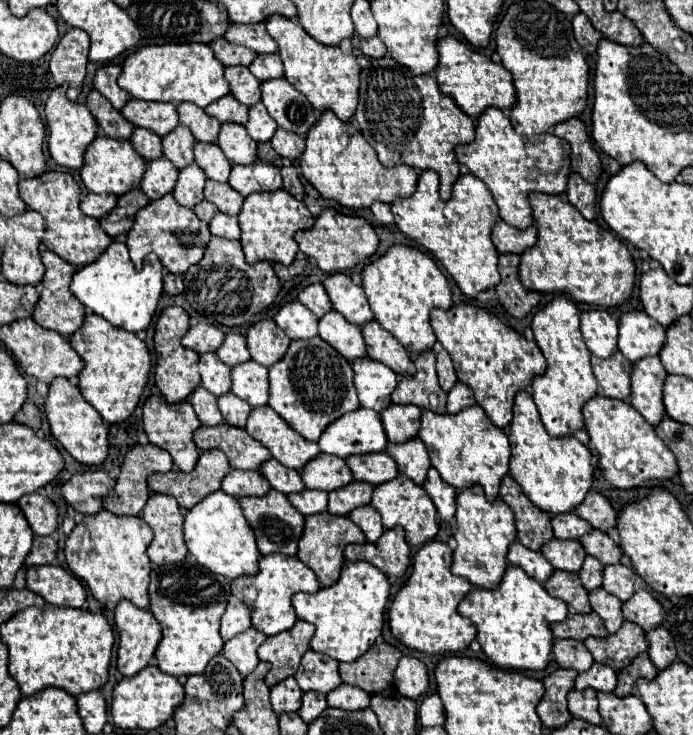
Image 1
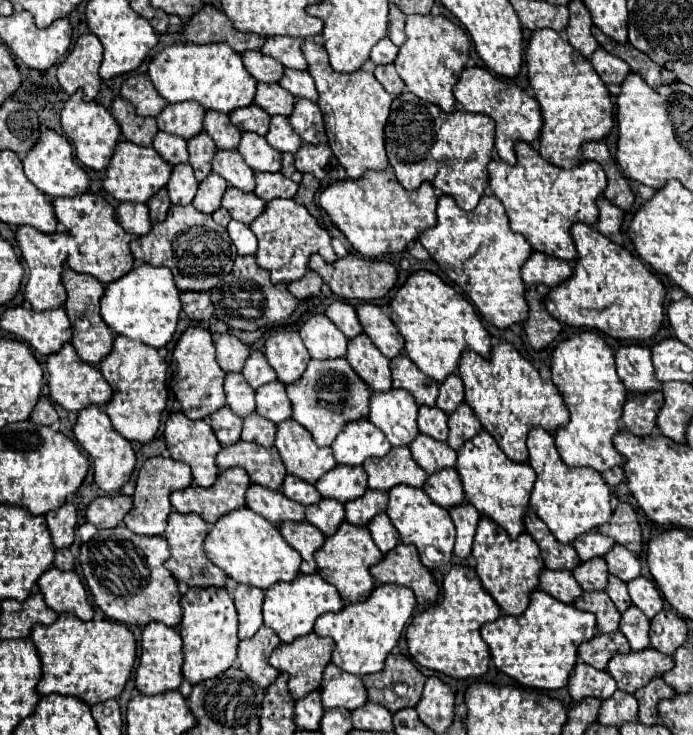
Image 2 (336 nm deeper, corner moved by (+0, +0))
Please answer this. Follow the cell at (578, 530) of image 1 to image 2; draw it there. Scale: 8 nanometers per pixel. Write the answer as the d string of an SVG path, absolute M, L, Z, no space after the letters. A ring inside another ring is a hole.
M599 531L585 533L573 541L573 547L575 547L577 555L581 557L581 561L589 561L593 557L605 557L613 549L613 545L615 545L615 541L601 535Z

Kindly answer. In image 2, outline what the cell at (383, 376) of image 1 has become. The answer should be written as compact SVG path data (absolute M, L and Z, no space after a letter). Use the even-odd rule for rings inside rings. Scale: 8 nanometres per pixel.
M391 389L371 395L369 421L385 433L391 445L409 445L419 435L417 411L419 405L405 389Z

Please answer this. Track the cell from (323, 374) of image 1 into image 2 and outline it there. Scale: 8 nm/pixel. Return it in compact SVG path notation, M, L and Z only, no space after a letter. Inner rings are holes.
M311 359L307 371L295 383L287 385L287 395L293 403L293 419L311 431L313 441L321 447L331 445L337 433L355 419L369 417L369 395L371 389L351 369L347 359Z

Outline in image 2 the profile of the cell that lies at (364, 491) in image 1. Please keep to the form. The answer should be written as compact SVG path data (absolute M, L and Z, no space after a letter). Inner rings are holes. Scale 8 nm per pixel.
M367 489L359 499L345 503L345 517L353 525L367 525L375 515L387 511L387 503L387 493Z

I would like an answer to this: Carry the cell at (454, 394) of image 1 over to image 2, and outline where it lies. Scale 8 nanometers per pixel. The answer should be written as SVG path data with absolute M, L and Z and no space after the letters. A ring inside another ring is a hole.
M461 403L461 407L449 415L449 439L447 443L459 451L461 443L467 443L469 439L473 439L473 435L477 435L481 431L481 423L475 417L475 413L471 411L471 407L467 403Z

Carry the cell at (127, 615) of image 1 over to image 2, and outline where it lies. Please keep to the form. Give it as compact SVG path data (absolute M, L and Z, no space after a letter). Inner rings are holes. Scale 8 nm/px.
M157 621L145 625L143 639L141 639L141 661L139 661L137 677L135 677L135 685L139 693L157 695L165 691L177 691L183 681L181 665L183 665L183 641L179 631Z

